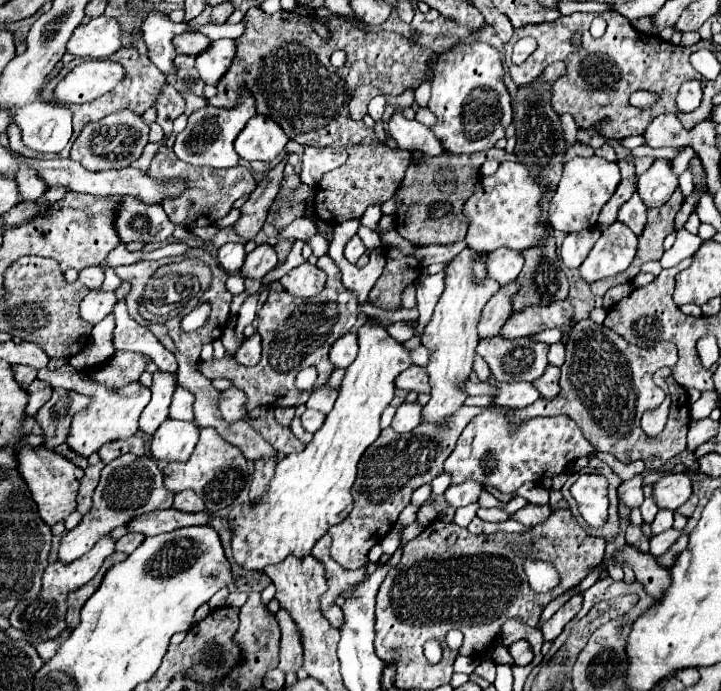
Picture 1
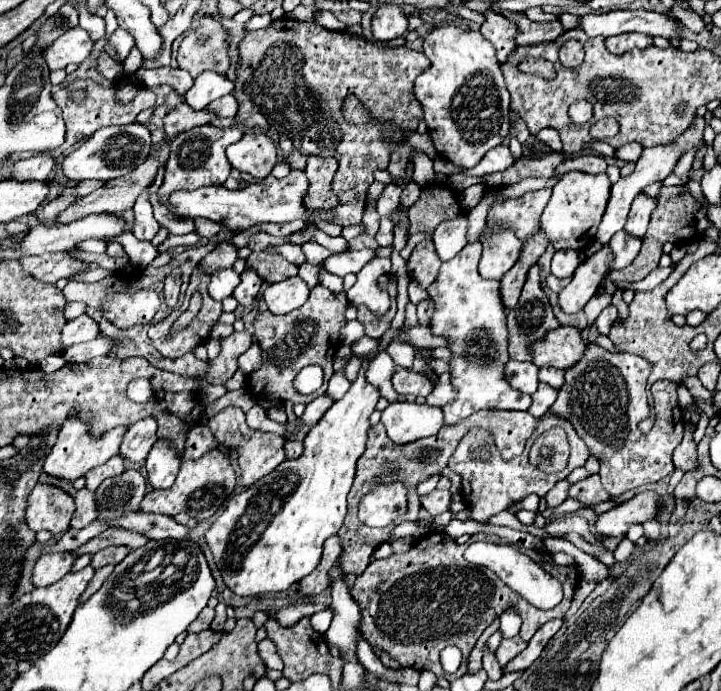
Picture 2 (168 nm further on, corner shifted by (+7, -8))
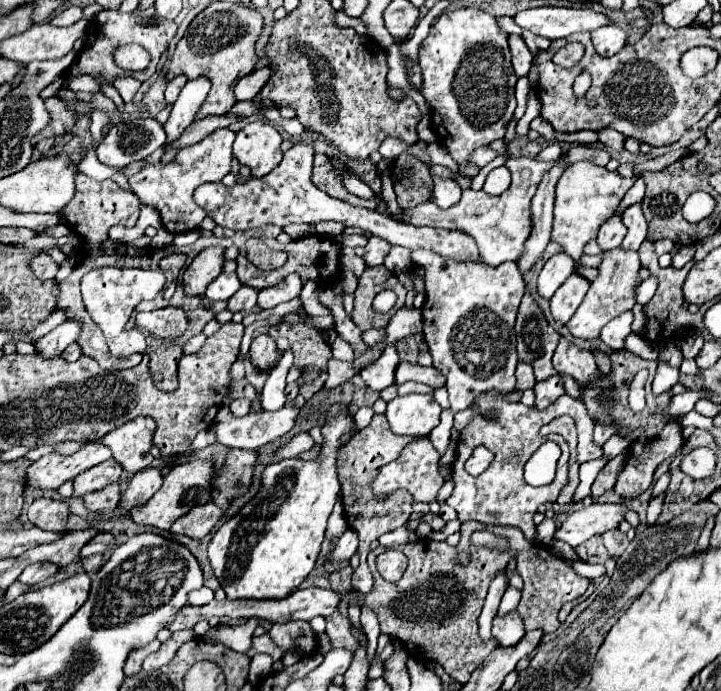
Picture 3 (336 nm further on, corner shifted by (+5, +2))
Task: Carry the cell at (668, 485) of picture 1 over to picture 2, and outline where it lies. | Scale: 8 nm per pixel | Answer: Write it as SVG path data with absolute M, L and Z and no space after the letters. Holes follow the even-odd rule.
M640 492L632 500L608 510L606 514L596 518L594 532L602 538L618 538L624 536L632 524L642 524L652 520L658 514L660 498L654 492Z

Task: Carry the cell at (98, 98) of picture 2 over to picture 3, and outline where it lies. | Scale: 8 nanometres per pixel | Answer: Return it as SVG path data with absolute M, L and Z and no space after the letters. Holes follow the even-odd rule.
M60 96L48 98L46 100L46 108L48 108L50 116L52 116L52 122L44 130L44 138L56 138L56 136L64 136L64 134L72 132L72 128L76 126L76 116L94 112L94 104L92 102L76 100L74 104L70 104L64 98L60 98Z

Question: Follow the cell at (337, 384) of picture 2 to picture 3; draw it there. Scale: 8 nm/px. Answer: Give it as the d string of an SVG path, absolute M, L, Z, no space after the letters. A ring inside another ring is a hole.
M336 336L334 344L332 344L332 354L334 358L342 358L342 360L354 360L354 352L352 346L348 342L342 340L342 336Z

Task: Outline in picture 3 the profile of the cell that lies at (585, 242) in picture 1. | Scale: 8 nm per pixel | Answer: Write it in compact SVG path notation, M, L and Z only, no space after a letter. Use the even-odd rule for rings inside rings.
M558 252L554 254L542 268L540 276L538 276L538 292L544 298L550 298L562 282L566 282L566 278L574 272L574 260L566 254L566 252Z

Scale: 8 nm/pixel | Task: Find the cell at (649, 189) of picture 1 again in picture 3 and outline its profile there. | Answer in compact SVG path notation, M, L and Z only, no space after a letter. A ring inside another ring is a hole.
M638 202L638 204L632 204L630 208L626 208L622 214L622 222L628 228L628 234L624 236L622 246L638 250L646 238L646 232L648 232L648 224L646 224L644 214L642 214L642 204Z

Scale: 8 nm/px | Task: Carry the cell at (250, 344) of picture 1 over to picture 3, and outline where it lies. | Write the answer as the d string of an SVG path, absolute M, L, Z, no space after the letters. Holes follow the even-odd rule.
M260 334L252 340L250 346L250 362L258 368L258 370L266 370L266 368L274 368L276 362L280 360L276 342L268 336L268 334Z

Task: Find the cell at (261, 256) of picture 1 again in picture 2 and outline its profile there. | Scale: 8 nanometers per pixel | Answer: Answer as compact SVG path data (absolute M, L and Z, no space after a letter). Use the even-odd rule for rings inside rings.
M244 270L242 282L236 286L232 296L238 300L240 306L252 306L252 302L260 292L260 286L262 286L262 280L258 278L258 274L254 270Z

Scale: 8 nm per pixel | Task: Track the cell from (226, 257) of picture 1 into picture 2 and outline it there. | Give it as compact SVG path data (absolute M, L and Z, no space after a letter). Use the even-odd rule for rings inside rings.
M232 268L220 270L220 272L212 274L212 280L210 280L210 284L208 284L208 294L210 294L212 298L216 298L218 302L222 302L224 298L232 296L232 292L234 292L234 288L236 288L238 284L240 284L240 276L238 276Z

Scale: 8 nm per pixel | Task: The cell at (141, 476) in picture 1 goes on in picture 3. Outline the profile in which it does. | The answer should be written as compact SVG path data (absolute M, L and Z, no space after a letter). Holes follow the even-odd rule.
M30 564L18 580L22 580L24 584L30 586L38 586L42 582L46 582L50 576L54 576L58 572L58 564Z

